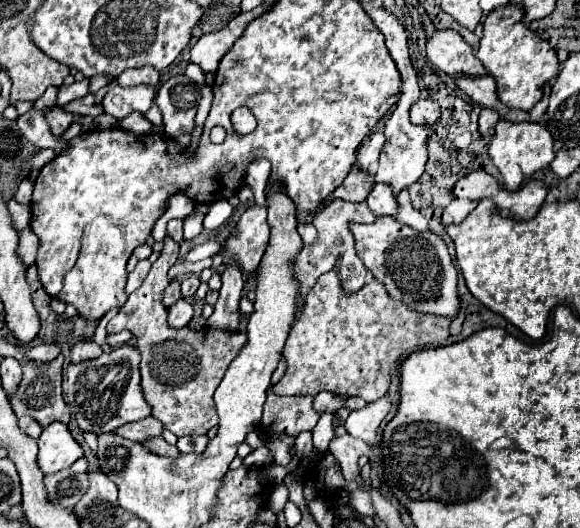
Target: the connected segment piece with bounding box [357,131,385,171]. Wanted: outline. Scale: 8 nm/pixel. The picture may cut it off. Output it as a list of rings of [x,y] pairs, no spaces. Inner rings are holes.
[[[375,131],[375,133],[371,133],[371,135],[365,139],[365,143],[361,145],[361,149],[359,149],[359,153],[357,153],[357,163],[361,163],[363,171],[367,171],[367,167],[369,167],[373,161],[379,159],[379,153],[381,153],[383,145],[385,145],[385,135],[383,135],[381,131]]]

